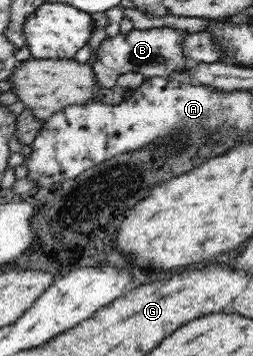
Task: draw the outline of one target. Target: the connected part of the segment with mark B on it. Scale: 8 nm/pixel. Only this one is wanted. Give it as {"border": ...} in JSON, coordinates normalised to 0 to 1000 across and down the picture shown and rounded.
{"border":[[[625,76],[577,84],[526,81],[490,101],[470,93],[399,121],[364,174],[379,236],[403,247],[447,247],[462,222],[498,202],[542,202],[573,219],[636,216],[715,222],[715,208],[751,199],[779,174],[727,149],[739,84],[680,76]]]}

